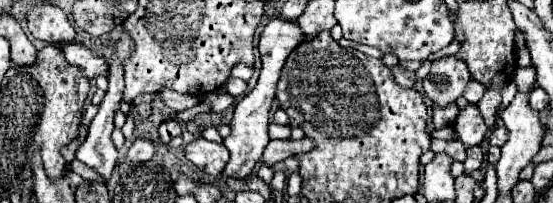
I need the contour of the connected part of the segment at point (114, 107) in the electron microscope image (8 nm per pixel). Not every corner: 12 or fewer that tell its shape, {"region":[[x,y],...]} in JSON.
{"region":[[126,31],[108,65],[108,91],[90,123],[78,161],[106,181],[118,161],[110,135],[124,91],[124,61],[134,53]]}

